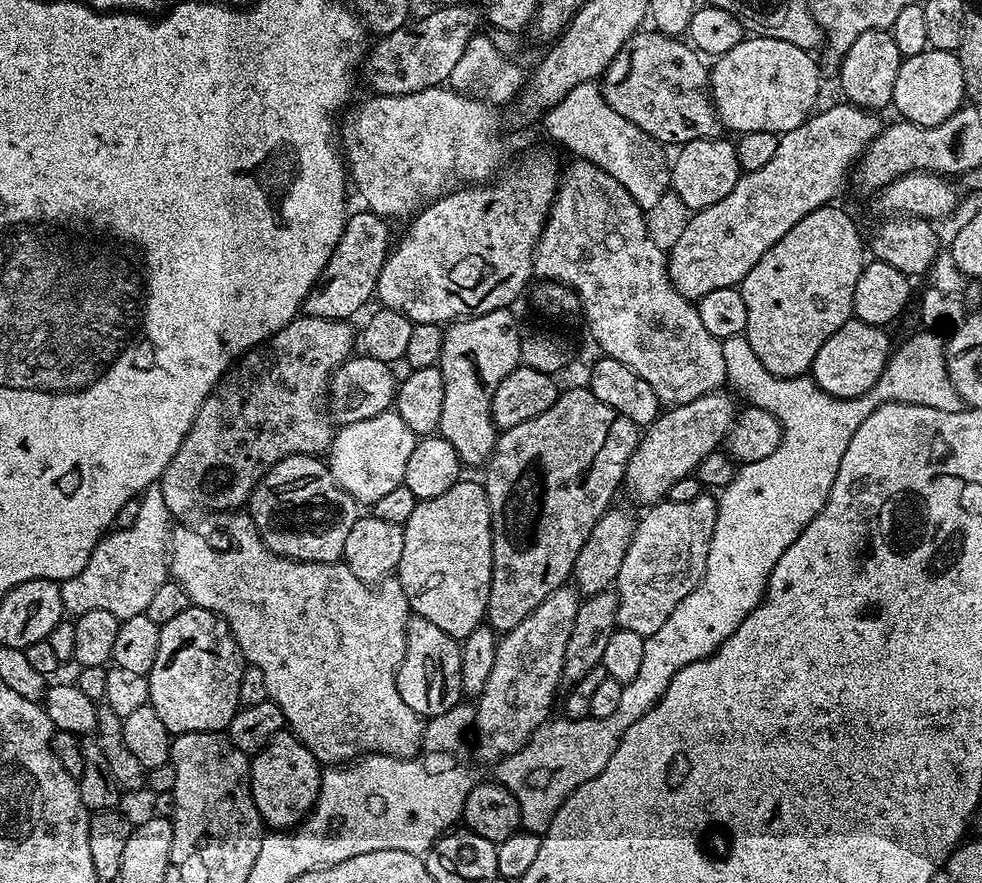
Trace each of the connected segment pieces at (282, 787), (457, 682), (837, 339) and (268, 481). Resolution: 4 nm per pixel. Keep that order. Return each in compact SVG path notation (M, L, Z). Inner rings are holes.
M282 730L270 738L268 745L251 757L252 765L252 797L254 806L258 806L258 814L265 825L272 830L291 830L303 821L316 804L320 793L320 777L322 765L310 754L310 750L291 730Z
M415 614L409 615L406 626L406 650L404 651L404 661L400 663L400 668L396 671L396 685L398 694L402 694L402 702L410 706L422 718L431 718L446 714L456 704L461 703L464 696L464 687L462 686L462 654L460 653L460 644L446 630L438 630L434 622Z
M855 318L843 324L826 342L822 342L822 350L814 358L810 375L812 380L826 394L834 398L858 398L866 394L878 382L882 370L888 365L890 347L888 336L879 324L867 324Z
M319 455L287 456L260 477L248 498L246 512L260 531L264 545L274 554L291 560L335 564L343 557L346 538L358 518L358 505L334 482Z

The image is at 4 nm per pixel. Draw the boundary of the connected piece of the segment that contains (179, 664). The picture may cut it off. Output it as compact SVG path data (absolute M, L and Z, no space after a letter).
M189 606L178 618L160 625L158 654L148 672L152 709L173 734L223 733L241 707L238 682L246 667L228 623L205 608Z

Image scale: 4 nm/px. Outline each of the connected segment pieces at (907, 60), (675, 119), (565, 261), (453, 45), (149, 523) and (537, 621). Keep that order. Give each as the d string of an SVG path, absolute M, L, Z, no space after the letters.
M933 48L922 54L903 57L898 78L894 78L892 104L903 119L922 126L938 126L962 107L966 100L964 68L956 52Z
M655 30L635 32L618 50L602 77L604 98L612 110L632 122L642 133L661 146L679 146L692 140L711 140L721 131L720 117L712 104L710 72L701 53L691 43L675 36L663 36Z
M577 158L573 159L572 162L573 164L565 172L562 172L556 185L556 197L553 198L552 208L548 211L548 222L544 225L540 241L536 243L536 256L532 259L533 273L545 281L566 284L575 290L576 296L580 300L582 320L588 323L588 332L596 339L597 346L601 348L599 351L603 355L622 362L622 366L630 366L630 370L634 370L634 374L638 374L638 378L650 382L654 394L658 394L661 405L675 406L686 402L694 402L694 398L702 398L706 394L723 389L726 384L726 362L722 358L720 340L714 338L714 334L710 334L710 330L706 330L706 326L702 326L702 318L698 318L695 303L687 300L682 294L678 294L678 290L672 284L672 279L668 276L668 258L665 249L655 245L647 232L646 212L640 208L635 198L627 192L627 188L622 182L618 182L616 178L611 177L598 165Z
M448 4L445 8L436 6L433 7L430 14L413 19L404 27L379 37L371 45L362 61L365 82L372 87L371 91L378 96L414 94L418 90L441 87L445 82L448 82L452 69L457 65L458 58L465 53L466 44L481 27L479 26L480 22L482 24L481 17L477 16L472 13L472 8L468 4Z
M160 482L151 483L140 499L140 511L132 525L105 533L91 552L86 566L73 578L59 583L67 615L77 617L90 610L105 610L120 620L143 615L155 591L167 580L172 515L166 506Z
M565 586L554 590L525 620L518 622L514 630L499 637L490 678L486 678L486 686L480 691L474 704L476 752L482 759L499 762L505 756L522 750L522 746L526 746L526 742L532 739L536 729L549 719L551 712L548 711L556 700L556 687L561 687L564 679L562 662L566 662L566 642L570 638L570 630L574 630L574 614L578 614L580 601L581 597L575 587Z

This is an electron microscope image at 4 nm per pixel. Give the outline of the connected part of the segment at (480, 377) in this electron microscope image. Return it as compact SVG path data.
M512 308L490 310L481 316L451 321L444 328L439 369L444 383L444 401L439 435L454 446L461 465L483 465L496 451L498 429L492 422L492 395L498 382L521 367L521 325L516 325Z

